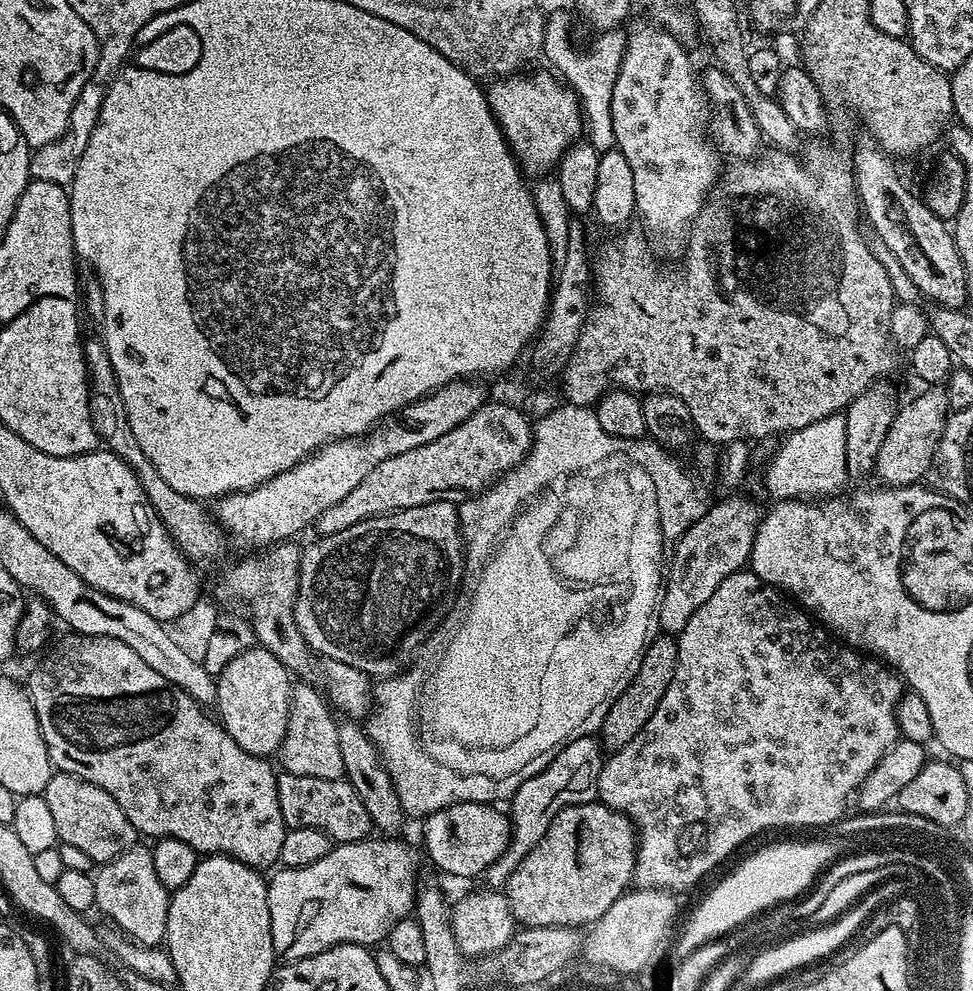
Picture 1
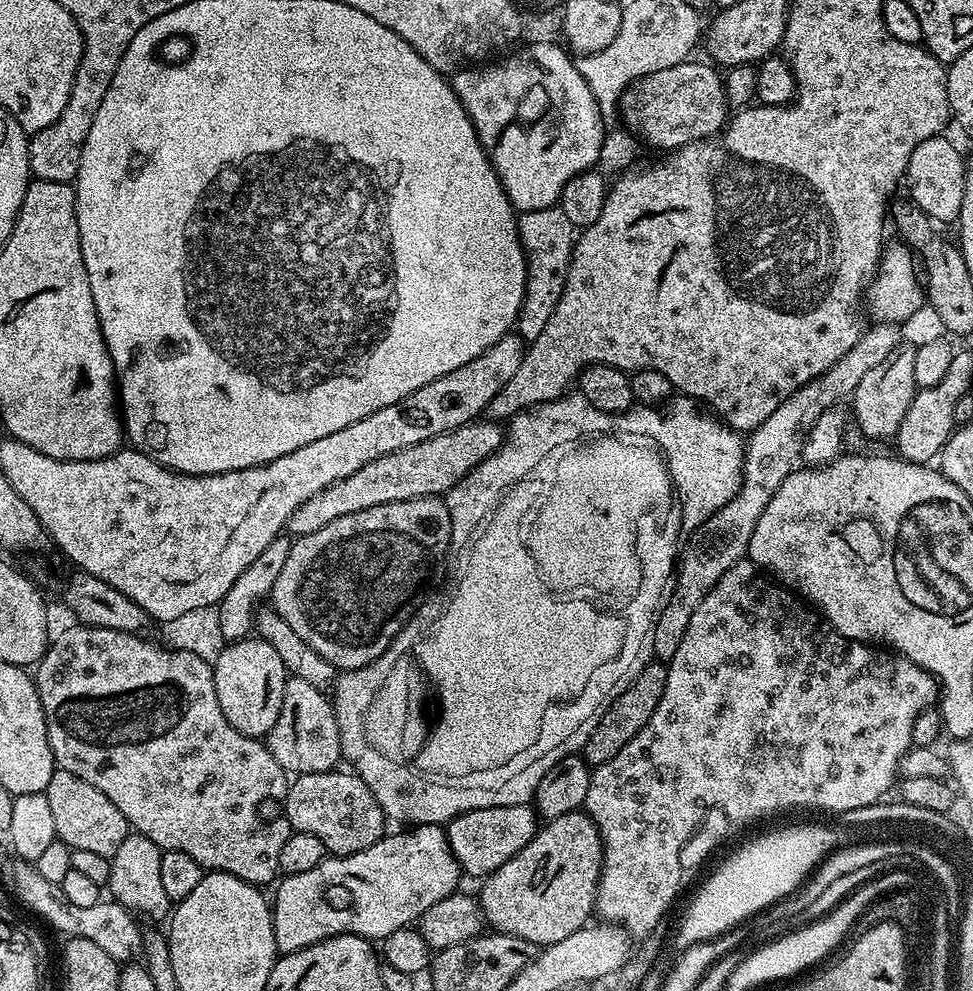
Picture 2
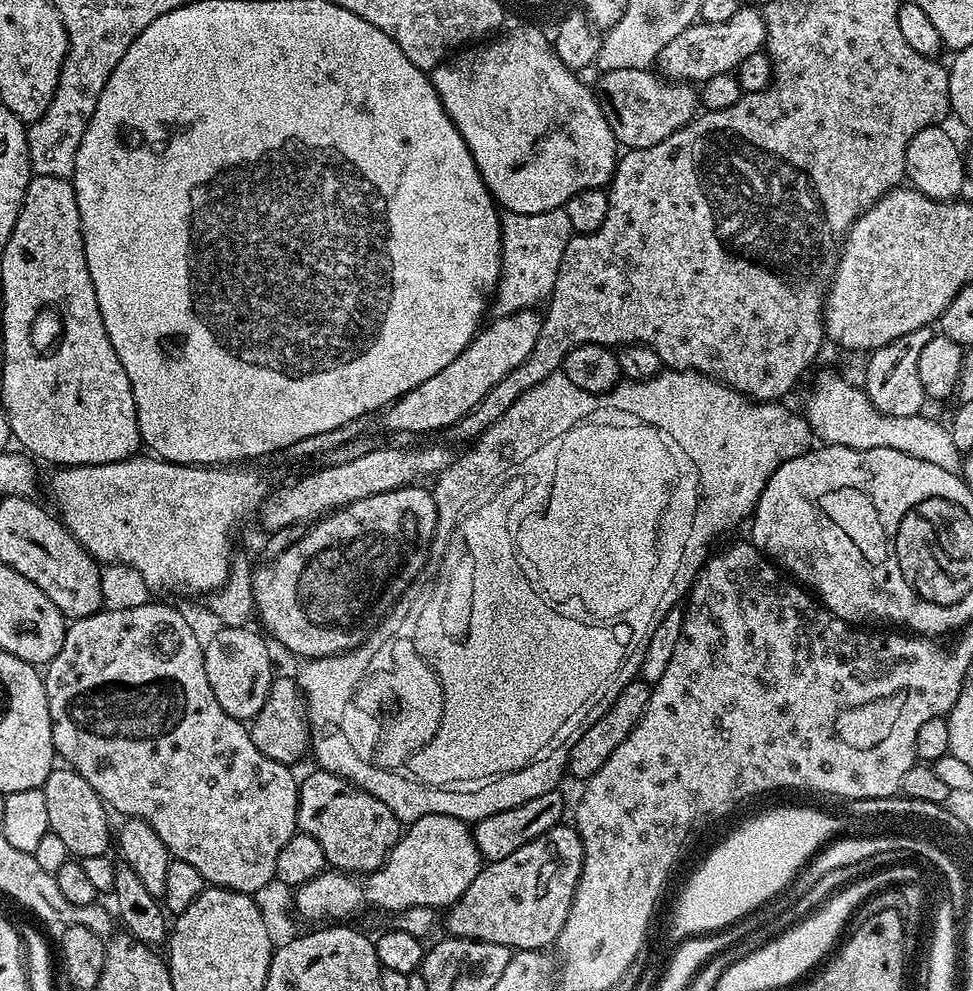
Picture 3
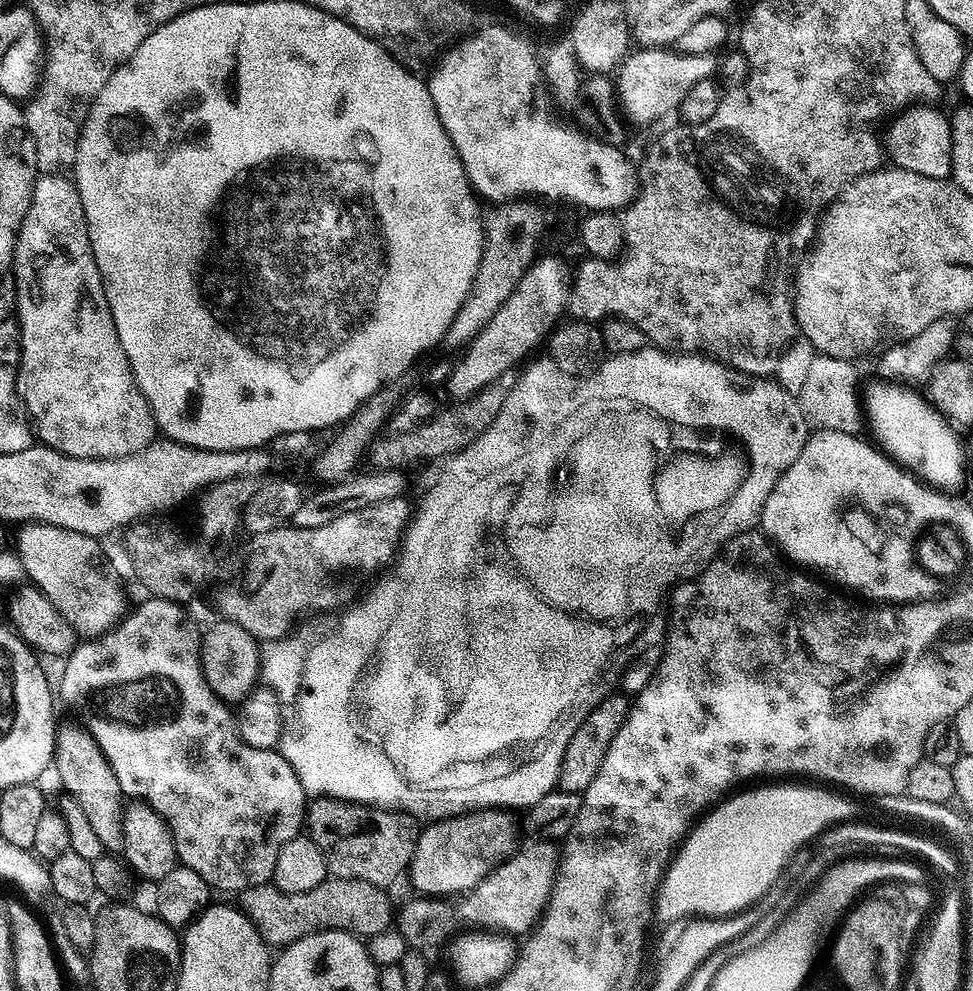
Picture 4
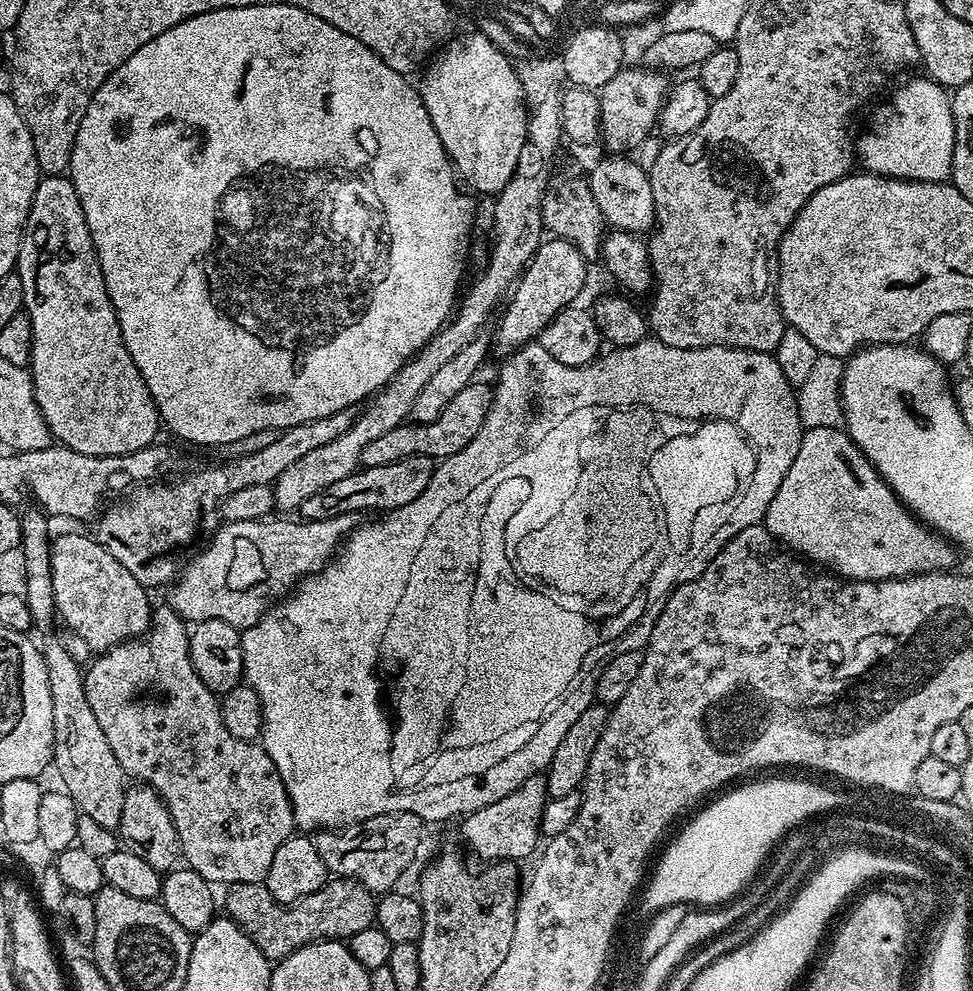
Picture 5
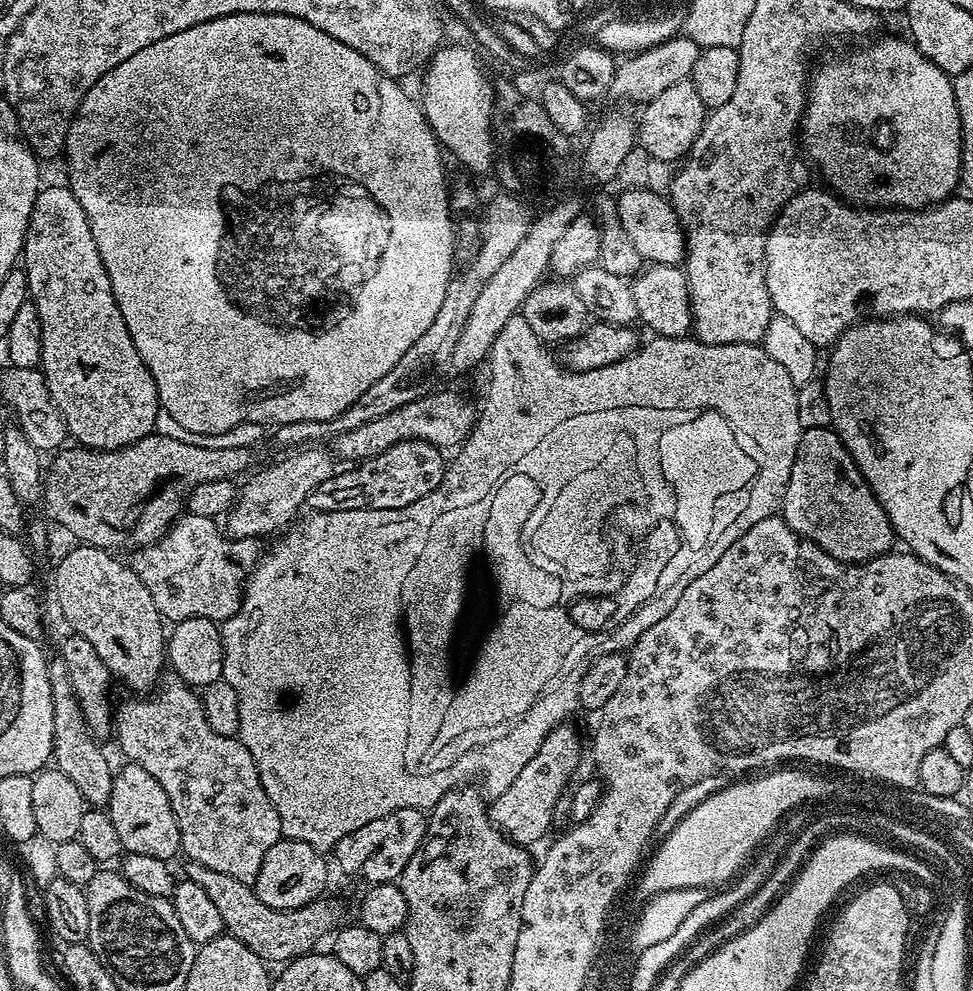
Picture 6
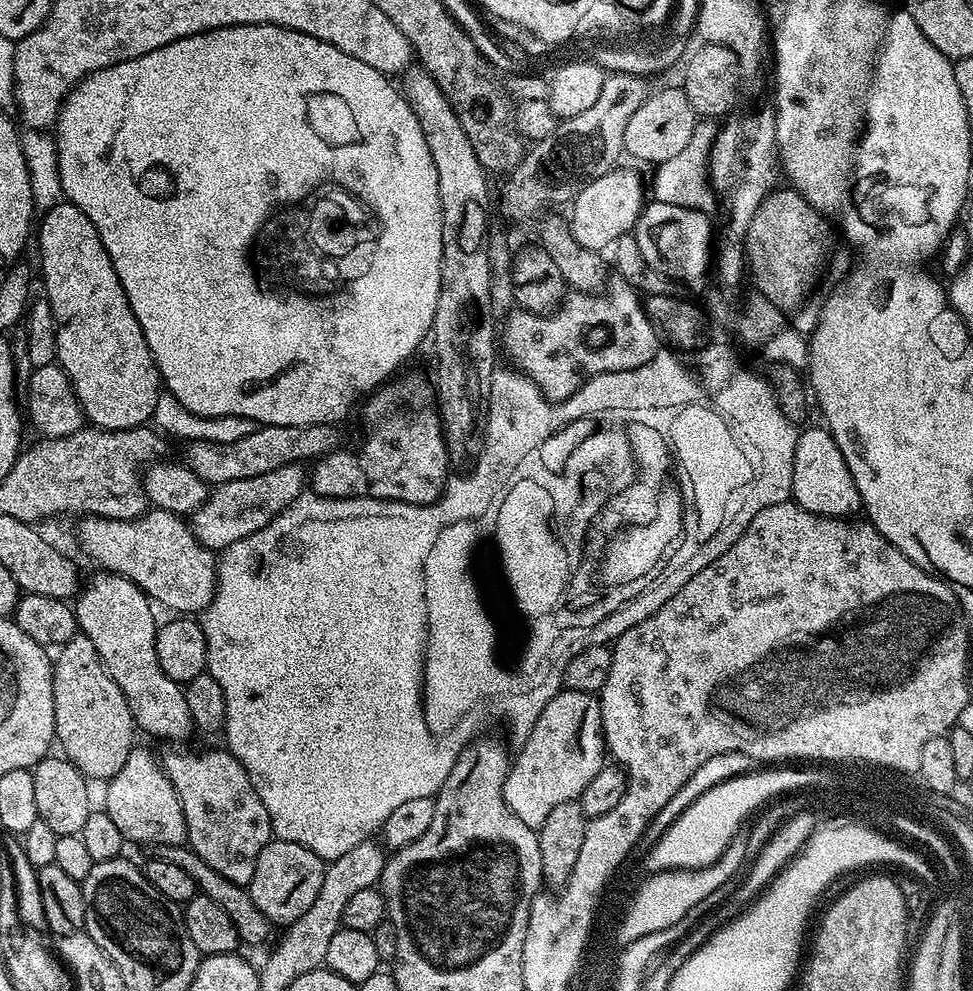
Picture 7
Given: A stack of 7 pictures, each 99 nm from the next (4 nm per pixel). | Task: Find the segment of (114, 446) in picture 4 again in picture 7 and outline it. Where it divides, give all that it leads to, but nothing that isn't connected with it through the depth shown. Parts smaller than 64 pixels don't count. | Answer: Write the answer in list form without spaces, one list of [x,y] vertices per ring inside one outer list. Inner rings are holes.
[[[61,202],[39,217],[38,232],[39,228],[38,272],[44,275],[43,295],[50,302],[56,319],[56,363],[68,375],[85,421],[107,432],[147,425],[162,391],[160,371],[150,354],[150,346],[146,346],[142,326],[138,326],[138,318],[134,318],[134,310],[130,310],[122,282],[118,282],[110,254],[106,254],[106,246],[102,246],[102,238],[98,238],[94,222],[90,222],[78,206]]]

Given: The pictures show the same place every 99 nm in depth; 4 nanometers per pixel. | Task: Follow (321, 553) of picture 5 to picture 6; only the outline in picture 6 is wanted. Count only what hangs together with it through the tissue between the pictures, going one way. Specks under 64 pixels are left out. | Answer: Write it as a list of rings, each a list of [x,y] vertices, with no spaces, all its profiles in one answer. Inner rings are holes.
[[[184,514],[168,529],[168,533],[162,539],[131,553],[130,566],[142,578],[146,590],[150,590],[150,598],[154,598],[154,606],[158,606],[165,621],[210,618],[223,622],[229,620],[239,610],[240,601],[244,598],[244,586],[262,555],[261,541],[253,537],[238,540],[234,536],[225,534],[218,524],[210,517]]]

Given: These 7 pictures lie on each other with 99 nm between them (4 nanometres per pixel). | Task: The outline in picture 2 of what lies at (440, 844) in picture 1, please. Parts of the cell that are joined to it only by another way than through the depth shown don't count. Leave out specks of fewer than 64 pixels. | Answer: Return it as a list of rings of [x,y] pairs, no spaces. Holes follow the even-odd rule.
[[[532,804],[490,806],[486,810],[470,810],[466,814],[458,814],[458,818],[454,818],[446,826],[446,835],[461,873],[465,877],[487,878],[494,870],[498,870],[498,866],[502,866],[502,862],[510,862],[510,858],[514,858],[514,854],[518,854],[518,850],[522,850],[522,846],[526,846],[526,842],[530,842],[536,836],[538,831],[536,820],[538,821],[538,813]]]

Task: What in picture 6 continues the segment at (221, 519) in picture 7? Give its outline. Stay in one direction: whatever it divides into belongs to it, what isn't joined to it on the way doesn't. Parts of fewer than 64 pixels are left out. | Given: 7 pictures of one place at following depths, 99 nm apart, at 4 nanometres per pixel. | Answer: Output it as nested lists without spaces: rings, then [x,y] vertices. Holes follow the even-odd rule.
[[[304,446],[287,453],[286,458],[262,469],[261,472],[253,471],[247,477],[248,485],[245,488],[243,486],[236,503],[227,512],[227,535],[238,540],[248,537],[265,538],[264,536],[270,535],[271,532],[279,533],[285,529],[298,510],[303,509],[314,488],[335,475],[333,455],[327,449],[322,449],[318,446]]]

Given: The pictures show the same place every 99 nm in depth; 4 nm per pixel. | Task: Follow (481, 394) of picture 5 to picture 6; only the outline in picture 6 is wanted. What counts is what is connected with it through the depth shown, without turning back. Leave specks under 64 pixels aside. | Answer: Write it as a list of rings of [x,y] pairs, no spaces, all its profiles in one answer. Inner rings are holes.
[[[433,390],[414,402],[406,402],[406,406],[398,406],[398,410],[390,410],[390,414],[382,414],[382,418],[374,422],[365,422],[356,430],[338,434],[330,442],[335,459],[340,462],[341,460],[348,460],[344,462],[373,460],[378,454],[390,450],[390,446],[398,446],[398,442],[407,440],[425,440],[427,444],[432,444],[441,450],[459,449],[472,434],[478,408],[456,392],[440,391]]]

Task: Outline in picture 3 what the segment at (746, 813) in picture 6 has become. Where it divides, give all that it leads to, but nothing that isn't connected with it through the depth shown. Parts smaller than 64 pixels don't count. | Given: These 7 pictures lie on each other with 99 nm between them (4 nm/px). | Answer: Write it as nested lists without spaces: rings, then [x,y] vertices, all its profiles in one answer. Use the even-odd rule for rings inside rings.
[[[772,808],[769,812],[760,812],[757,816],[749,818],[745,824],[740,824],[728,837],[725,838],[721,844],[716,844],[708,852],[708,857],[693,870],[688,876],[688,881],[684,884],[684,889],[680,892],[680,897],[676,900],[676,905],[672,908],[672,932],[676,935],[677,941],[688,939],[690,936],[698,936],[710,932],[719,932],[720,929],[728,927],[729,924],[734,924],[738,920],[744,919],[748,913],[757,911],[762,904],[766,903],[771,896],[776,896],[780,891],[787,889],[792,881],[795,879],[797,873],[804,865],[816,855],[820,849],[823,849],[829,842],[837,839],[845,830],[844,824],[836,816],[831,816],[828,812],[819,812],[816,808]]]

